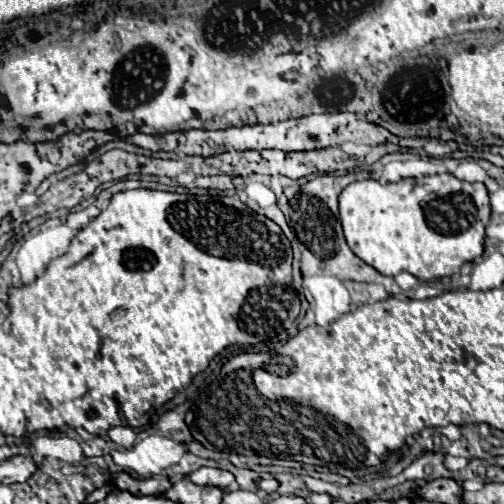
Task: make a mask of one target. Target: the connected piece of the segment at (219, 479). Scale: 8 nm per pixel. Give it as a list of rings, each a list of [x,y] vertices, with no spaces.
[[[198,468],[194,470],[190,476],[190,482],[198,484],[198,486],[216,486],[220,490],[228,490],[234,484],[234,476],[226,470],[220,468]]]

